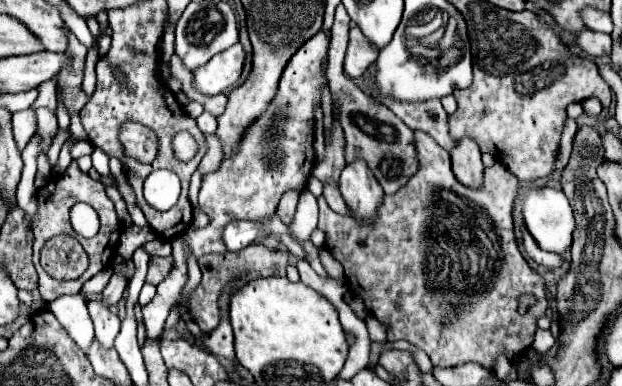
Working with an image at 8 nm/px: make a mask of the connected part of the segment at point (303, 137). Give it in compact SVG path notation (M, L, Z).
M317 32L311 40L307 40L295 56L289 60L277 96L269 104L267 112L253 122L253 126L245 132L241 140L239 152L221 162L221 168L203 178L199 190L197 210L209 216L209 226L199 228L193 235L184 234L171 241L172 256L175 268L169 276L157 284L155 298L143 306L143 322L147 326L147 338L155 340L161 336L169 310L181 302L181 290L187 282L187 255L219 253L224 254L227 248L222 240L223 228L233 220L265 220L275 210L283 196L283 192L291 188L303 190L311 170L315 166L313 152L313 110L321 100L321 88L327 84L327 78L321 70L321 62L327 56L329 38L323 32Z

